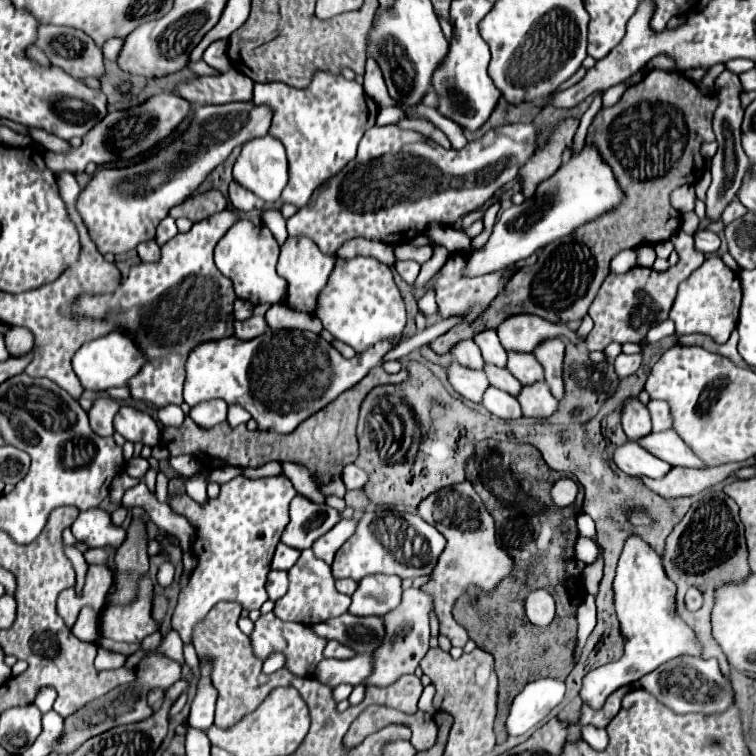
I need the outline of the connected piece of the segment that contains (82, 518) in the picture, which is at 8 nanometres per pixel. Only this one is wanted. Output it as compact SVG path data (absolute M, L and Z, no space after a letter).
M102 508L80 512L76 522L72 524L72 534L78 542L86 542L90 548L118 548L126 538L126 530L114 526L108 512L104 512Z

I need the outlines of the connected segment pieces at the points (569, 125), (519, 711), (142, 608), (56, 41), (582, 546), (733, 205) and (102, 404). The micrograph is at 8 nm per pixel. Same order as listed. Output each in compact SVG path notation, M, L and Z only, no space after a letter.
M566 120L566 122L558 124L554 128L554 134L546 142L546 146L542 150L538 150L534 154L534 158L530 158L530 162L526 162L524 170L520 170L522 192L526 194L526 198L530 198L530 194L534 194L540 180L552 176L558 170L560 156L566 148L566 142L576 134L576 128L578 128L578 120Z
M540 678L524 686L510 706L506 728L510 736L522 736L536 730L546 716L564 700L566 684L554 678Z
M146 576L140 582L140 596L130 606L108 606L100 616L100 630L104 638L116 642L142 642L158 630L152 614L152 582Z
M40 26L38 48L44 50L54 66L62 66L74 78L102 78L102 50L82 30L66 26Z
M580 536L576 542L576 554L578 554L578 560L582 560L584 564L594 564L600 556L600 550L594 540Z
M734 200L734 202L730 202L730 204L726 206L726 210L724 210L724 214L722 214L722 222L728 226L728 224L732 224L734 220L742 218L746 212L748 212L748 210L746 210L738 200Z
M98 398L88 412L90 426L98 436L112 436L114 434L114 416L118 414L120 404L112 398Z

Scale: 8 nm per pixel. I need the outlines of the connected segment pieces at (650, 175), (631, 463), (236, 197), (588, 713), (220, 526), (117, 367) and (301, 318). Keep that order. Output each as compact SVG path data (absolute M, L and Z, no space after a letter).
M650 70L642 82L626 88L618 104L600 110L586 140L598 142L606 162L614 166L614 174L618 174L618 182L626 190L626 206L618 214L606 214L606 218L582 226L582 230L576 230L564 242L546 246L534 266L526 266L526 270L510 278L510 290L486 310L482 322L474 322L474 326L456 324L432 342L432 350L446 354L462 340L498 328L512 314L534 314L548 322L582 320L610 272L610 260L618 252L640 244L666 242L680 230L682 214L670 204L670 194L678 186L696 184L704 174L706 160L700 154L700 146L714 140L712 118L718 102L714 92L702 94L682 72Z
M628 442L628 444L620 446L614 454L614 462L622 472L626 472L630 476L638 476L638 478L640 476L664 478L672 468L668 462L656 458L654 454L650 454L636 442Z
M236 182L230 184L230 202L236 210L242 210L242 212L262 210L264 208L264 202L258 196L254 196L250 190L238 186Z
M624 686L620 690L616 690L614 694L610 694L610 698L606 700L606 704L600 710L590 710L588 704L582 704L580 710L580 726L598 726L598 728L606 728L608 722L618 714L620 710L620 702L622 698L632 690L632 686Z
M238 476L220 488L220 496L206 506L196 504L192 498L182 496L170 502L172 510L184 514L196 528L198 568L188 584L180 590L178 606L172 616L172 628L180 634L184 644L192 644L194 628L208 616L208 612L222 600L238 602L246 610L258 610L266 600L266 582L274 550L286 530L290 516L288 506L296 490L286 476L246 478Z
M110 332L96 340L90 340L80 346L76 356L72 358L72 368L80 378L84 390L108 390L112 386L126 386L126 382L142 368L144 358L134 342L120 332Z
M284 302L272 304L270 310L266 312L266 320L270 328L300 328L318 334L322 332L322 322L318 322L318 318L314 318L312 314L294 312Z

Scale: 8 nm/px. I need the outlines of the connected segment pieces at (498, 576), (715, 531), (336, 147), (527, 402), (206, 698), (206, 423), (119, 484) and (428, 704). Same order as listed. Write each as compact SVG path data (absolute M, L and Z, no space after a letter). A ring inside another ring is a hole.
M462 482L462 484L450 486L446 490L440 490L438 494L432 494L430 498L426 498L426 502L420 502L418 514L428 524L432 524L448 542L438 566L434 568L432 582L428 582L422 590L434 594L440 634L446 636L452 642L452 646L464 648L466 642L470 640L470 636L452 616L454 602L460 596L464 596L468 592L468 588L476 588L478 592L496 590L496 586L512 572L514 562L498 546L494 518L490 516L490 512L486 510L486 504L482 502L482 498L478 496L478 492L474 490L474 486L470 482Z
M710 490L698 496L686 516L674 526L668 536L666 554L664 554L664 570L668 578L678 586L678 614L682 614L684 622L696 632L704 646L704 658L716 658L720 670L726 678L730 678L730 664L720 650L720 646L712 638L710 614L714 608L714 592L724 584L740 584L744 582L752 570L748 566L748 548L744 536L744 524L738 514L738 506L728 498L722 490ZM688 586L700 586L704 592L704 604L698 612L690 612L684 604L684 594Z
M316 74L314 82L308 88L292 88L284 82L255 83L253 90L254 104L268 104L274 110L270 134L282 140L286 154L288 154L288 164L290 164L290 182L286 184L286 190L282 192L282 202L294 204L296 208L304 208L312 196L312 192L328 178L332 178L336 172L340 172L354 156L360 138L368 128L374 126L376 114L378 114L378 104L366 96L362 84L356 80L346 80L344 76L334 76L334 74Z
M538 382L534 386L524 386L522 394L518 396L524 416L528 418L548 418L558 410L558 400L552 396L546 382Z
M200 664L202 682L194 694L190 716L188 716L188 724L202 732L208 732L208 728L214 724L214 710L216 710L216 700L218 700L218 694L210 682L208 670L210 668L206 668L206 664Z
M204 402L202 406L196 406L190 410L190 418L200 426L200 428L214 428L216 424L226 420L226 402Z
M126 472L118 474L118 476L112 480L112 486L110 486L110 502L112 502L114 506L120 506L124 492L126 492L128 488L136 486L138 482L140 482L138 478L130 478Z
M430 684L430 686L426 686L426 688L424 688L424 692L422 692L422 696L420 696L418 710L426 712L426 714L434 714L434 712L436 712L436 708L434 708L434 694L436 694L434 686L432 686L432 684Z

